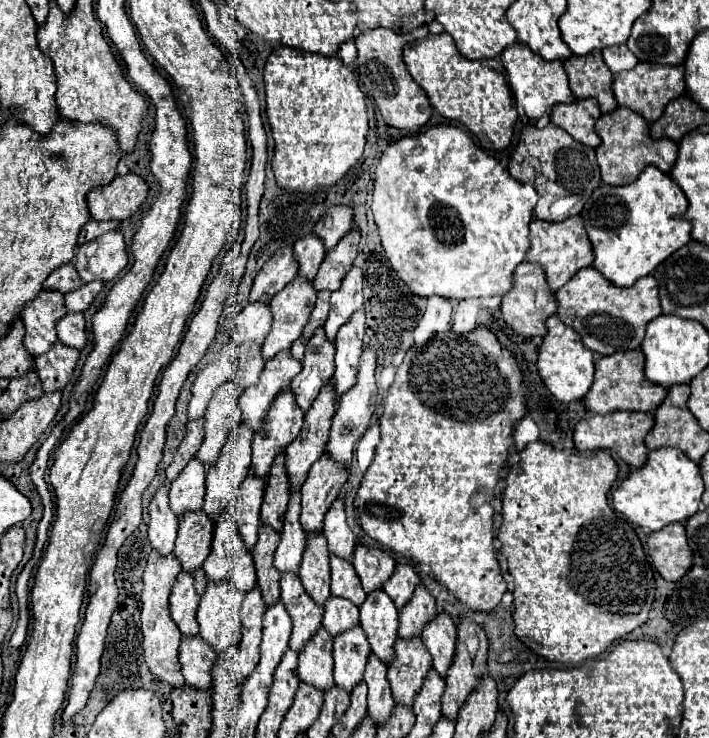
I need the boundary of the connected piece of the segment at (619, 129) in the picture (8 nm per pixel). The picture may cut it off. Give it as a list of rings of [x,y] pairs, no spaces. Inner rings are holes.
[[[618,107],[612,113],[606,113],[598,119],[596,131],[602,139],[602,145],[596,149],[598,165],[602,171],[602,181],[608,185],[626,185],[638,179],[638,175],[644,171],[646,165],[658,165],[662,171],[672,171],[678,155],[678,143],[672,139],[660,139],[654,141],[652,147],[648,145],[650,139],[650,123],[642,119],[642,115],[636,115],[628,107]],[[648,141],[648,143],[644,143]]]

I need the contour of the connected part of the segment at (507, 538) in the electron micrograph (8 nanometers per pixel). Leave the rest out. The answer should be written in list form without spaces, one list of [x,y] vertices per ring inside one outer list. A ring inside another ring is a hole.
[[[542,441],[526,445],[526,449],[520,451],[520,457],[522,457],[520,463],[514,465],[506,477],[508,485],[506,485],[504,495],[502,495],[504,521],[502,521],[500,533],[498,533],[498,541],[502,543],[500,551],[508,559],[508,571],[512,575],[512,583],[514,583],[514,613],[512,613],[512,617],[516,623],[516,635],[518,635],[518,639],[522,639],[522,643],[526,643],[526,647],[530,647],[534,653],[538,653],[540,657],[544,657],[548,661],[576,665],[576,663],[586,661],[586,659],[596,659],[602,653],[606,653],[614,641],[624,639],[628,633],[632,633],[636,627],[642,627],[648,621],[648,613],[652,609],[654,595],[656,595],[654,571],[648,565],[646,553],[642,549],[642,543],[640,543],[634,527],[624,517],[618,517],[618,513],[608,503],[608,493],[618,477],[618,465],[608,451],[598,451],[594,457],[566,455],[564,451],[556,451],[548,443],[542,443]]]

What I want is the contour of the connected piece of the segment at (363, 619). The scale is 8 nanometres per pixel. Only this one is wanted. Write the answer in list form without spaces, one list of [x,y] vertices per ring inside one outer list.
[[[380,589],[368,593],[366,601],[358,605],[360,627],[368,635],[370,649],[384,663],[394,657],[394,641],[398,637],[398,609],[392,599]]]

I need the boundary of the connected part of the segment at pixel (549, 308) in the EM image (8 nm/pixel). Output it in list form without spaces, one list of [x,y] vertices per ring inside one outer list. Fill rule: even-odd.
[[[530,261],[520,263],[514,271],[514,287],[502,299],[502,319],[506,321],[506,325],[526,337],[544,337],[546,319],[554,313],[556,313],[556,297],[546,283],[544,269],[538,263],[530,263]]]

